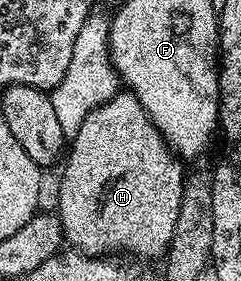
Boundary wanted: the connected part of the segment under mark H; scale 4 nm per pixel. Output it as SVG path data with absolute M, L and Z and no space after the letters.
M127 89L118 90L111 99L106 100L105 103L93 109L85 117L76 135L71 136L70 146L67 148L66 158L63 163L64 172L60 175L60 192L56 195L56 203L60 206L58 208L60 227L64 230L64 239L69 248L97 257L103 256L105 253L120 253L116 251L133 251L134 254L141 255L144 259L156 259L159 255L161 258L167 252L168 242L170 242L174 233L174 221L178 221L178 205L182 201L186 171L180 168L182 166L181 160L174 154L167 141L162 138L159 129L150 121L146 109L142 109L138 97L134 97L131 91Z

